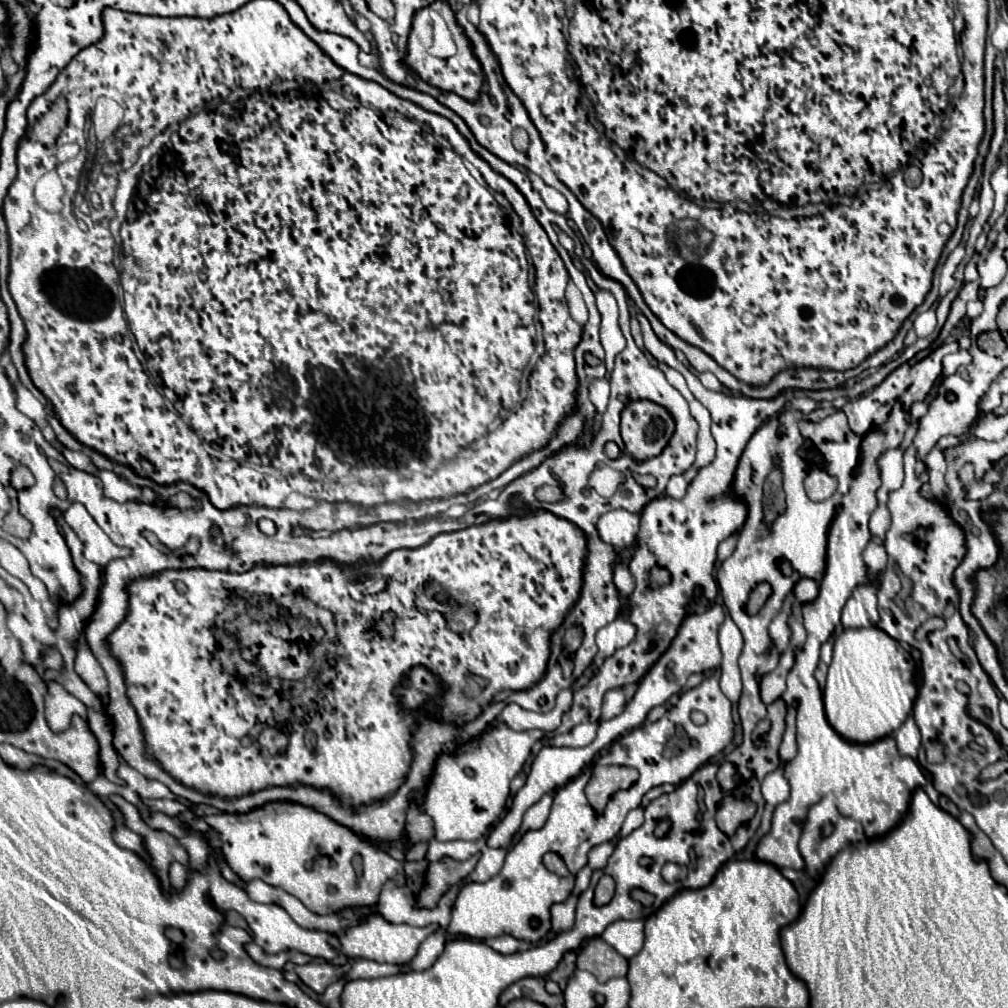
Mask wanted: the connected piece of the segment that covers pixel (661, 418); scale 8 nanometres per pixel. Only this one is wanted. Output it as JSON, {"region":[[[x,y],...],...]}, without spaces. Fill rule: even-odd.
{"region":[[[635,400],[621,412],[621,436],[635,460],[657,456],[675,430],[673,416],[651,400]]]}

